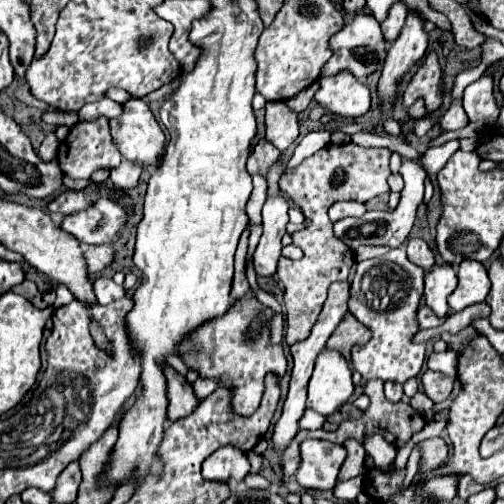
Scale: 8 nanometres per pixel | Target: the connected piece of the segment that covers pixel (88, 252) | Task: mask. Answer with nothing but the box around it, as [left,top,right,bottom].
[80,244,112,272]

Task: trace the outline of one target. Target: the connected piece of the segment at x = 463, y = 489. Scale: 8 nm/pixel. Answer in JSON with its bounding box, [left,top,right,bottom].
[458,474,484,500]

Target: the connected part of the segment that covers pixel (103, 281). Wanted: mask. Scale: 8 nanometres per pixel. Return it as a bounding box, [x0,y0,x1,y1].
[94,278,124,306]

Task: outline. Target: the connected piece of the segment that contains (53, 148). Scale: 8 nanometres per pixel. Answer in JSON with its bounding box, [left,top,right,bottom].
[38,132,60,162]

